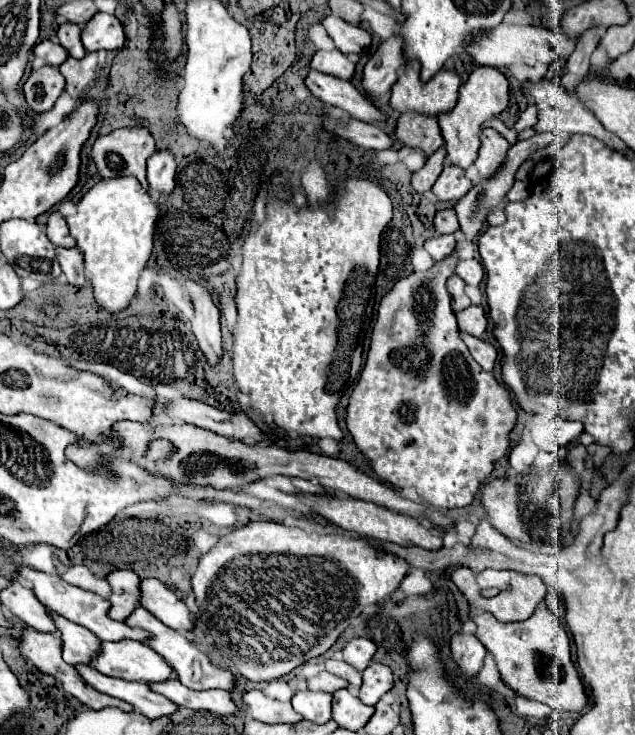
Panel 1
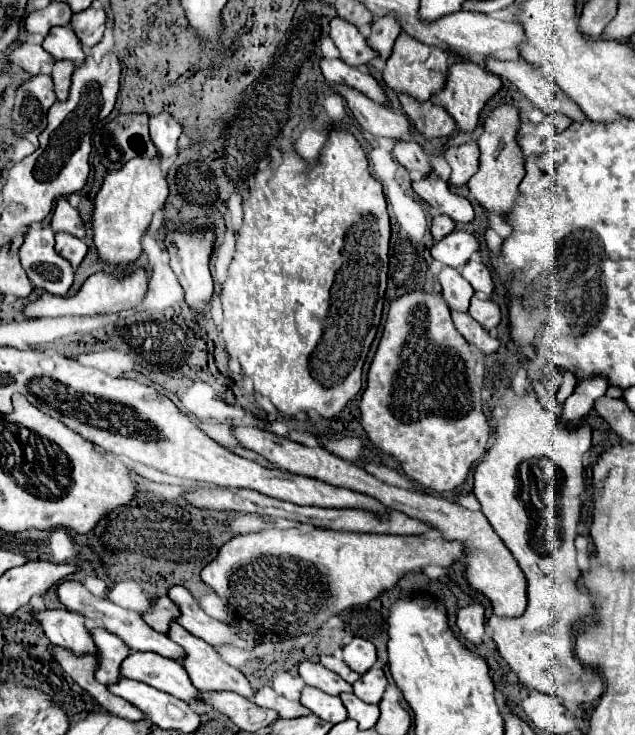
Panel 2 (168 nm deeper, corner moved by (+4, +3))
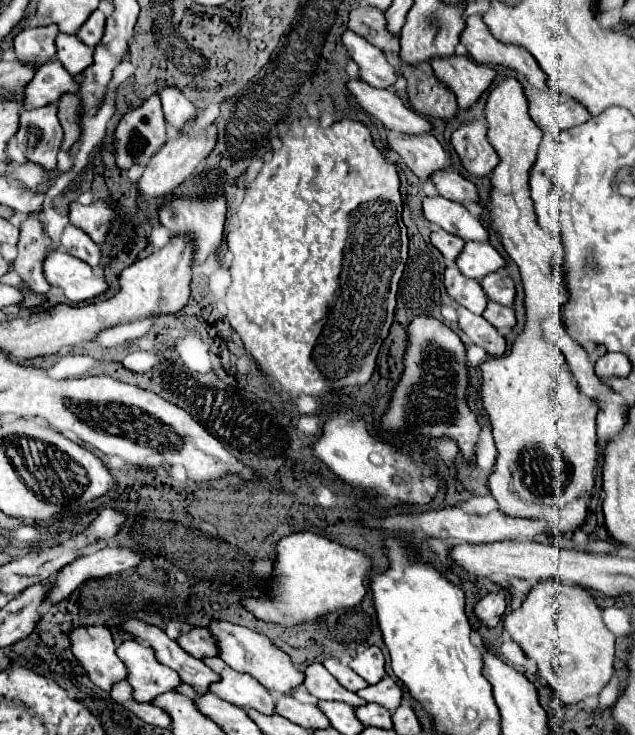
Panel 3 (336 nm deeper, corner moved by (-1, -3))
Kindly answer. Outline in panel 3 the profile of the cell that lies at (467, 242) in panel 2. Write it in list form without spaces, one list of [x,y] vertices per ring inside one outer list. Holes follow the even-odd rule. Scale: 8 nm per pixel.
[[[466,242],[462,254],[456,258],[456,266],[468,278],[484,278],[506,266],[506,260],[488,242]]]

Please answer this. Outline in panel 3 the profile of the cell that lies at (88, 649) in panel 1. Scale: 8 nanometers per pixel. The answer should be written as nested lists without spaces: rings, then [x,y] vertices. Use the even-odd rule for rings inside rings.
[[[126,640],[116,652],[128,666],[128,682],[134,688],[134,698],[138,702],[152,702],[152,698],[172,692],[182,684],[180,676],[172,668],[156,660],[150,646],[138,644],[136,640]]]

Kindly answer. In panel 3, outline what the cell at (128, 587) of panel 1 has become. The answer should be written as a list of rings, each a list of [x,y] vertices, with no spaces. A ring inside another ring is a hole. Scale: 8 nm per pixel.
[[[192,628],[190,632],[180,634],[178,644],[188,654],[192,654],[194,658],[200,658],[200,660],[202,658],[210,658],[210,656],[218,656],[216,640],[212,638],[210,630],[206,630],[206,628]]]

